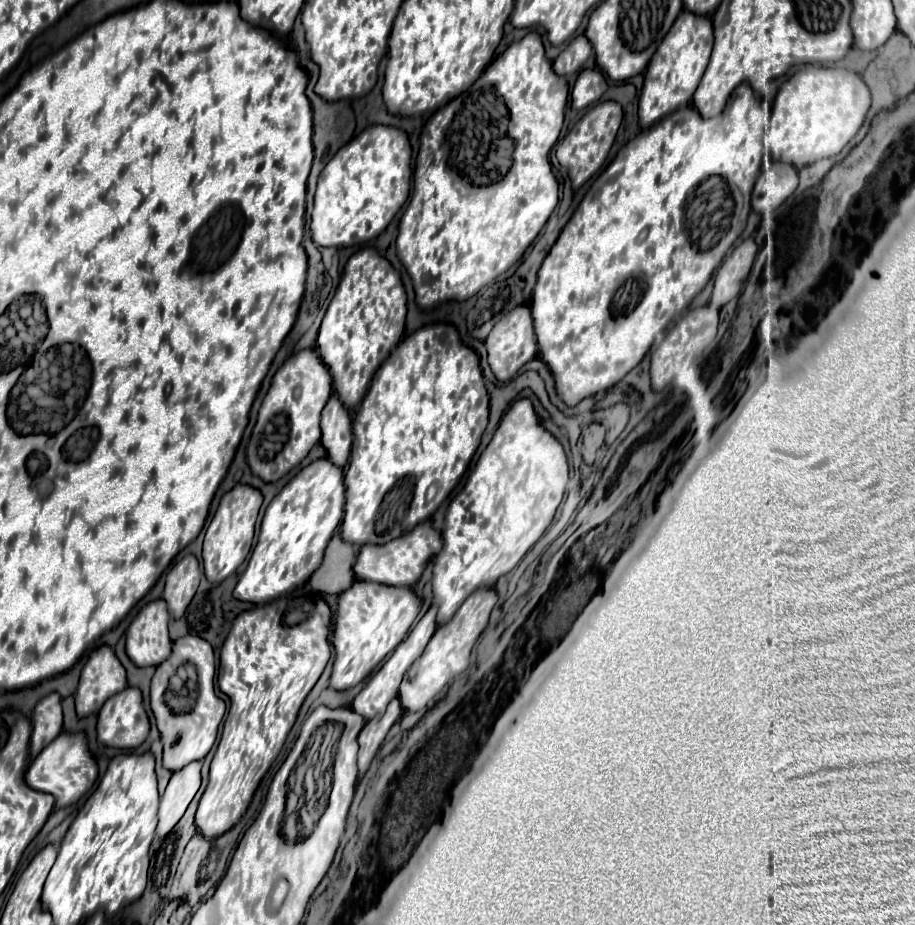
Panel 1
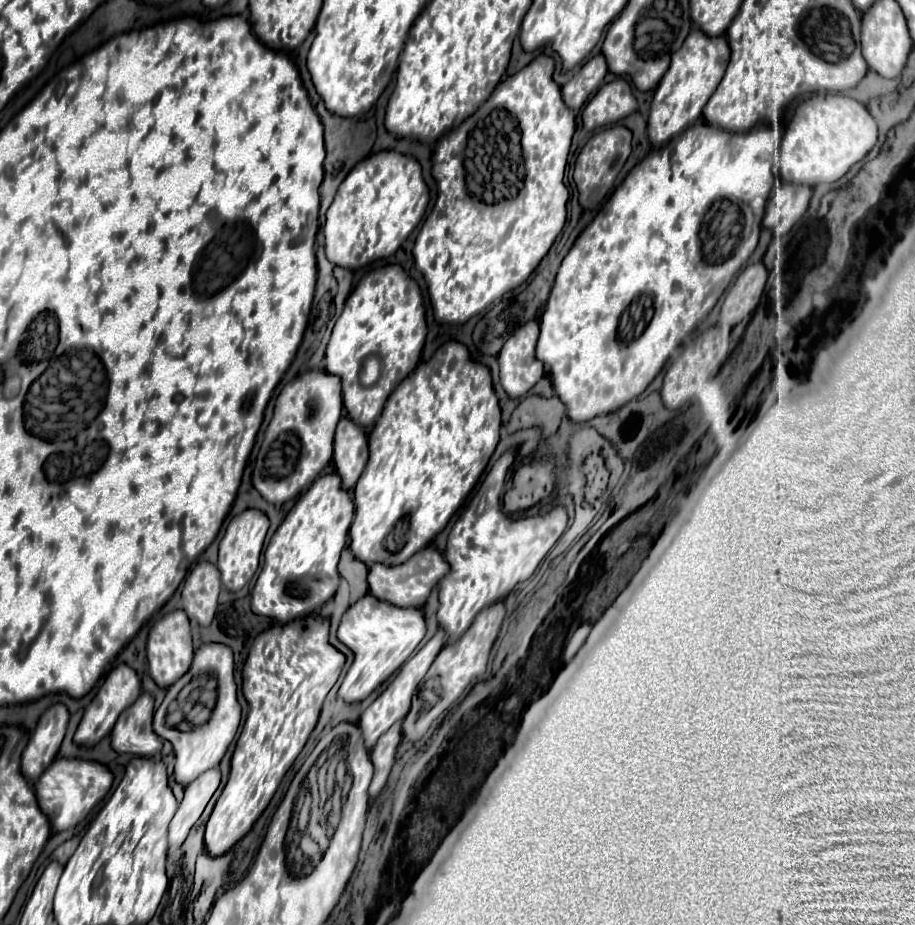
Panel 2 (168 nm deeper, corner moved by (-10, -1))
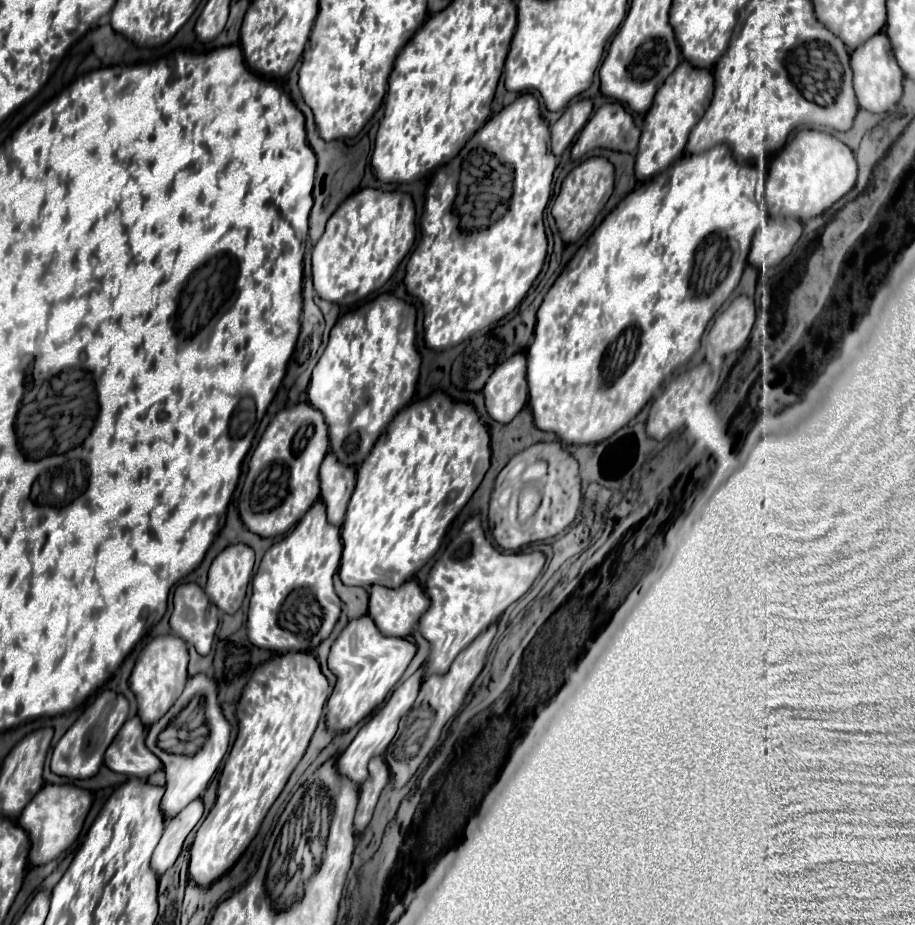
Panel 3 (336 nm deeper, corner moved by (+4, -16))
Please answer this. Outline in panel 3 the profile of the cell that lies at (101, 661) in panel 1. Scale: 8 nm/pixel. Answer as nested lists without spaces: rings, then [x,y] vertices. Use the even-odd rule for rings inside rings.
[[[104,690],[90,708],[66,730],[66,734],[60,738],[60,742],[54,748],[52,754],[52,772],[58,776],[74,778],[74,780],[86,780],[98,774],[102,762],[104,762],[104,752],[122,728],[122,724],[128,718],[128,700],[122,694],[116,694],[112,690]]]

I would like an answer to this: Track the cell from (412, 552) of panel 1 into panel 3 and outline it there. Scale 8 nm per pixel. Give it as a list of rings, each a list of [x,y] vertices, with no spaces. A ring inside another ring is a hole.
[[[410,580],[400,588],[370,588],[370,612],[380,632],[386,636],[406,638],[412,634],[420,616],[428,610],[428,596]]]

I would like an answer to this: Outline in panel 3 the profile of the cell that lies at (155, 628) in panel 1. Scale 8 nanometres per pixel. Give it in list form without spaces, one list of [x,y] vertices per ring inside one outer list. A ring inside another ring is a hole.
[[[166,634],[154,638],[150,644],[144,646],[132,670],[130,688],[138,700],[138,716],[146,728],[150,728],[156,720],[160,720],[160,716],[164,716],[172,708],[176,698],[182,694],[186,680],[188,680],[188,648],[184,640]]]

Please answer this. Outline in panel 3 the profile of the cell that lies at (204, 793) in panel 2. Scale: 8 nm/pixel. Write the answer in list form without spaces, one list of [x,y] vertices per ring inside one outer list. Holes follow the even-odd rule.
[[[194,800],[178,816],[174,816],[168,822],[164,836],[152,854],[152,868],[156,870],[158,876],[162,876],[170,866],[174,866],[176,858],[180,856],[180,850],[182,850],[186,836],[198,824],[198,820],[202,818],[202,812],[204,812],[202,800]]]

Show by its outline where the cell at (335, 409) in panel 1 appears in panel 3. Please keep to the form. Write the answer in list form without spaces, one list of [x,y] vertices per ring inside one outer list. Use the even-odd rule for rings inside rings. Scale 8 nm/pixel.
[[[330,452],[320,466],[320,482],[322,482],[322,502],[326,506],[328,520],[334,526],[342,526],[350,496],[356,486],[356,470],[340,464],[336,456],[332,456]]]

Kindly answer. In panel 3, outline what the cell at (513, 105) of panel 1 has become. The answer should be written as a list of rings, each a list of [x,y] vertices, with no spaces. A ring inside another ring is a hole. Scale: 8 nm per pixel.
[[[524,94],[490,118],[452,162],[438,168],[426,192],[420,242],[404,278],[406,290],[422,302],[428,348],[456,346],[522,302],[546,258],[544,210],[556,164],[538,100]]]

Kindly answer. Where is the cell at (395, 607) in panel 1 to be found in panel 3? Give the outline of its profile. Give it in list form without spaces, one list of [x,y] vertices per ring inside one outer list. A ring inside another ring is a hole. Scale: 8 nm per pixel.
[[[370,616],[350,620],[348,626],[336,638],[328,668],[336,676],[336,686],[328,698],[326,726],[330,732],[344,732],[354,728],[360,720],[370,716],[392,692],[394,684],[402,678],[408,664],[416,654],[416,646],[404,638],[384,636]]]

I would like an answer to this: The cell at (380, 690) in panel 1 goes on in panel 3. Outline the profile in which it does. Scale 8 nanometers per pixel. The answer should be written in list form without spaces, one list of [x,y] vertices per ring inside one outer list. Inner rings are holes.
[[[422,666],[418,672],[414,672],[402,686],[398,686],[398,688],[392,692],[392,696],[368,718],[368,722],[360,728],[358,736],[356,736],[356,738],[352,740],[352,744],[346,748],[346,752],[338,758],[338,762],[336,762],[338,772],[340,772],[342,776],[346,776],[348,780],[352,780],[356,786],[362,786],[362,784],[368,780],[368,762],[370,762],[374,756],[384,754],[384,750],[388,748],[388,744],[392,742],[392,738],[394,738],[396,732],[398,732],[398,724],[400,724],[402,716],[406,716],[406,714],[412,710],[414,700],[416,700],[416,696],[418,696],[418,690],[420,690],[420,686],[422,686],[422,678],[424,678],[424,666]]]

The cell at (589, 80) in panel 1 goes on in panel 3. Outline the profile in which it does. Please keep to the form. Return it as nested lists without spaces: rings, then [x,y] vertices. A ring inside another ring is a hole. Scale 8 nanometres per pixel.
[[[618,102],[604,104],[582,128],[572,146],[572,158],[580,162],[598,148],[632,154],[638,148],[638,140],[640,130],[636,128],[632,114],[628,114]]]

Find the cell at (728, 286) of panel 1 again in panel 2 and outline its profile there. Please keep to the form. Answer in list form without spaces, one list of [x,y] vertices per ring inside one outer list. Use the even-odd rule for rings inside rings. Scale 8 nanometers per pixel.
[[[752,263],[748,265],[734,281],[730,287],[722,309],[720,309],[720,323],[726,325],[736,325],[740,323],[746,315],[750,315],[762,295],[764,283],[766,283],[768,271],[762,263]]]

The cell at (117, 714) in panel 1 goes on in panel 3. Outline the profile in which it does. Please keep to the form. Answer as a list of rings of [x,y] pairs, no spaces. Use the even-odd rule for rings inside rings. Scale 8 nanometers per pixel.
[[[130,718],[118,732],[116,740],[108,746],[104,764],[120,774],[148,778],[162,766],[162,762],[146,748],[144,738],[146,728],[140,724],[140,718]]]

